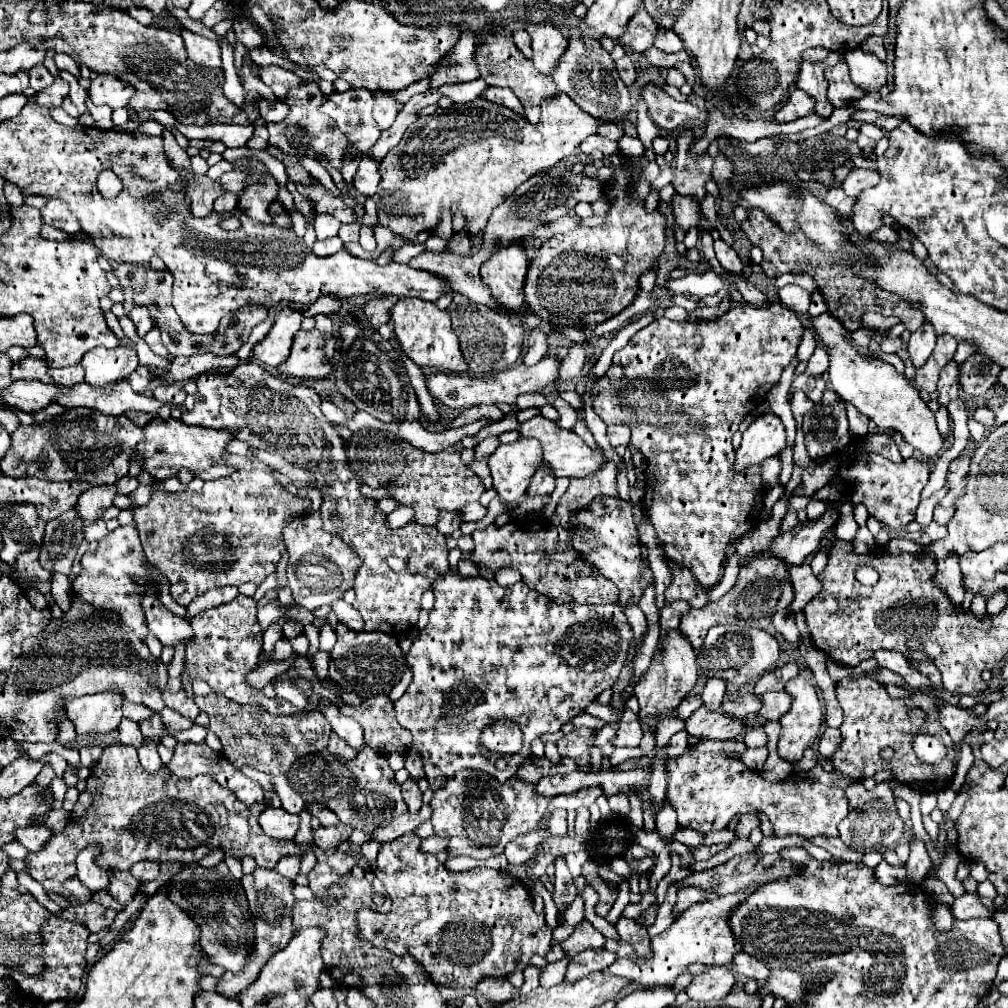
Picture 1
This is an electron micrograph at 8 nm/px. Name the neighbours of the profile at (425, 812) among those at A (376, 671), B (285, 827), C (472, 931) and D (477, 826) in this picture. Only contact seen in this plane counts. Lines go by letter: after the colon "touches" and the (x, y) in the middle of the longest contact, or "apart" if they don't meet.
A: apart
B: apart
C: touches (399, 837)
D: touches (432, 811)

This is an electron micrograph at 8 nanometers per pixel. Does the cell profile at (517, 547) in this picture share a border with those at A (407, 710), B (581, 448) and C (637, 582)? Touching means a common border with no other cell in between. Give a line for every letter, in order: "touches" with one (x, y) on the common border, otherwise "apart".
A: touches (566, 602)
B: touches (579, 477)
C: touches (582, 556)

